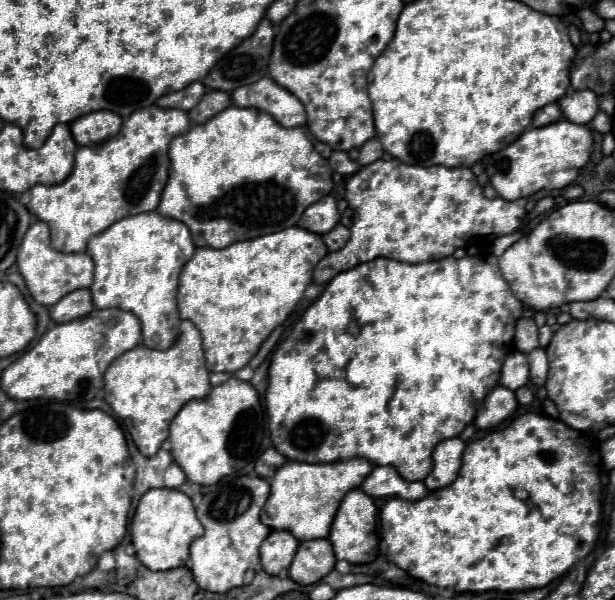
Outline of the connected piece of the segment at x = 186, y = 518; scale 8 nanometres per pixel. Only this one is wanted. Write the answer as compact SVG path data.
M148 489L134 511L130 533L140 563L150 571L168 571L186 565L188 547L196 537L204 535L204 529L196 519L196 511L188 495L178 489Z

